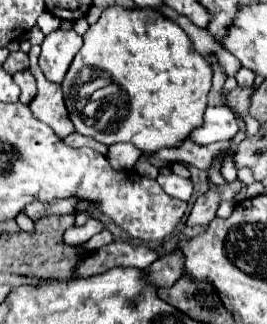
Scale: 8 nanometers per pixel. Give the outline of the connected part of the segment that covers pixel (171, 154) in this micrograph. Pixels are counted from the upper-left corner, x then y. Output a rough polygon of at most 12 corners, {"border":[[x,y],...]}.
{"border":[[183,140],[179,148],[163,148],[147,158],[191,164],[207,170],[217,152],[227,152],[231,142],[199,146]]}

